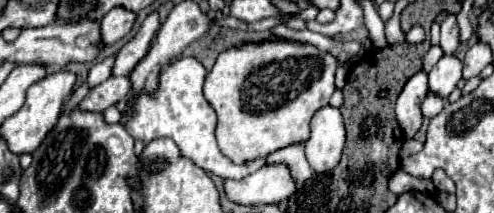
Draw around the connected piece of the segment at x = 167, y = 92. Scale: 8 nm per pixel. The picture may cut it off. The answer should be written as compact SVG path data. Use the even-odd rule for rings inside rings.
M179 58L171 62L159 76L157 96L147 96L143 92L139 94L137 102L133 104L135 114L125 122L125 130L133 138L143 140L145 144L155 138L173 138L181 154L197 162L197 166L201 166L205 172L217 174L221 178L241 180L257 172L265 164L265 158L255 158L237 166L219 150L215 140L217 116L213 114L213 108L207 104L203 96L203 80L205 68L195 58Z

